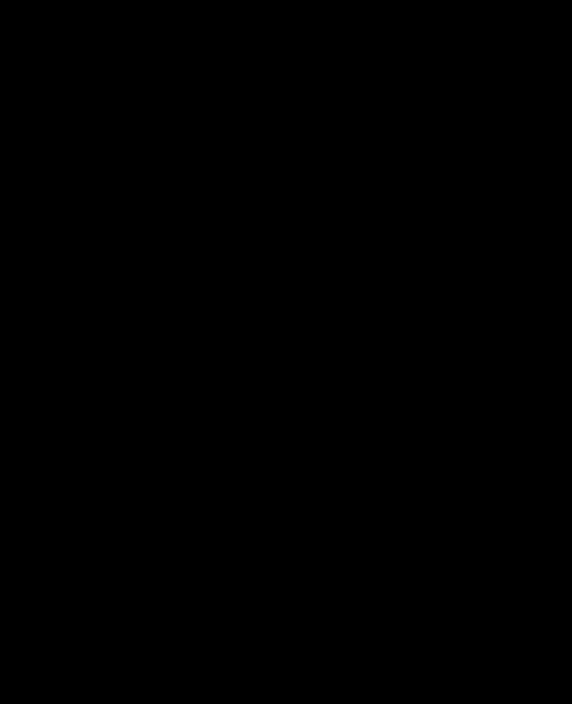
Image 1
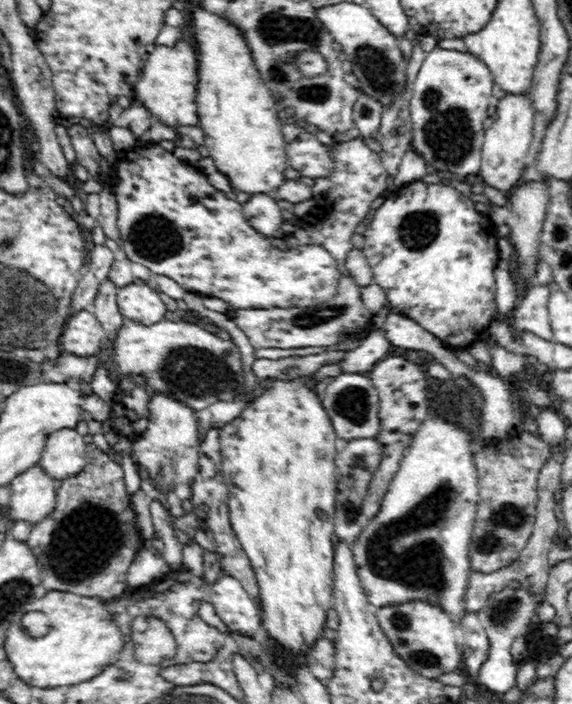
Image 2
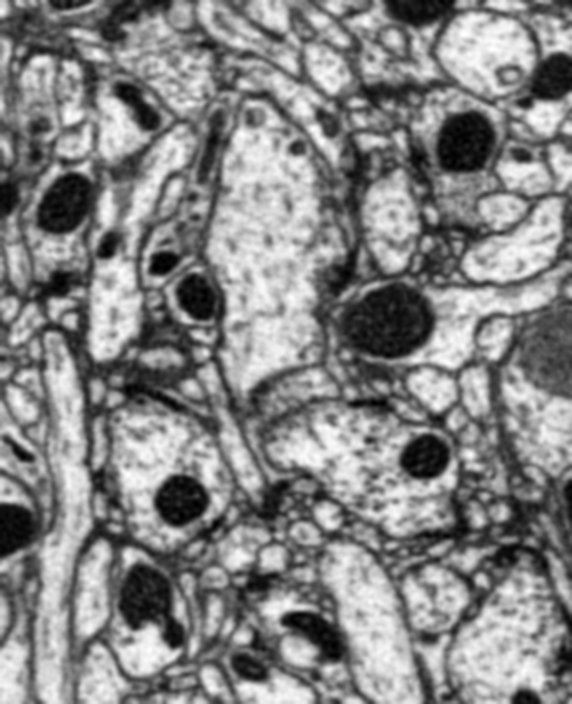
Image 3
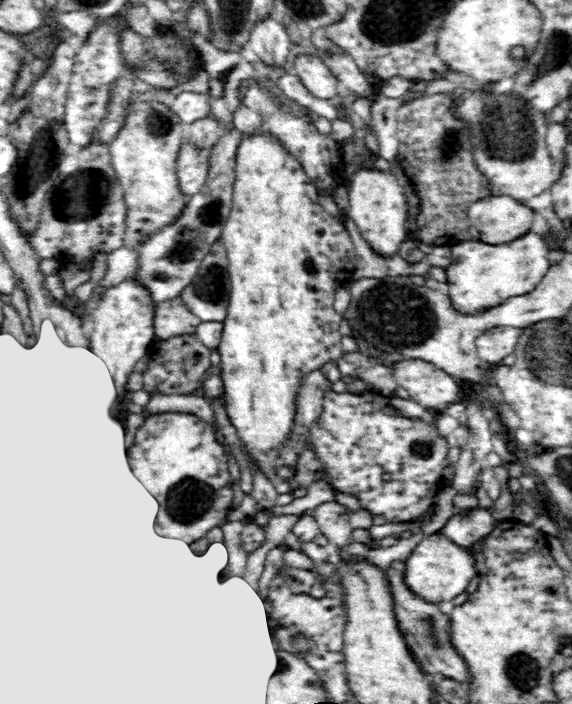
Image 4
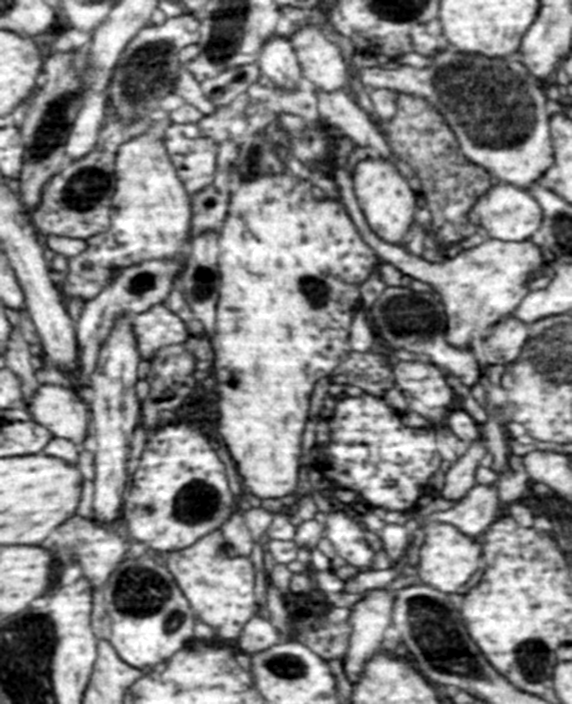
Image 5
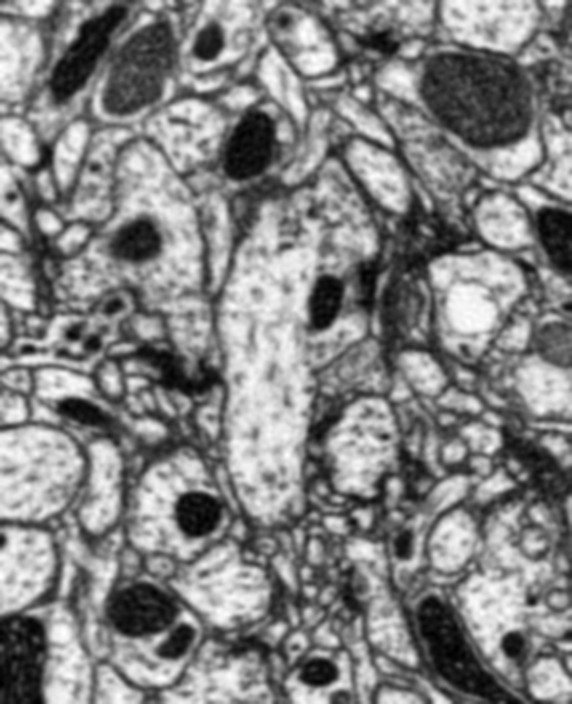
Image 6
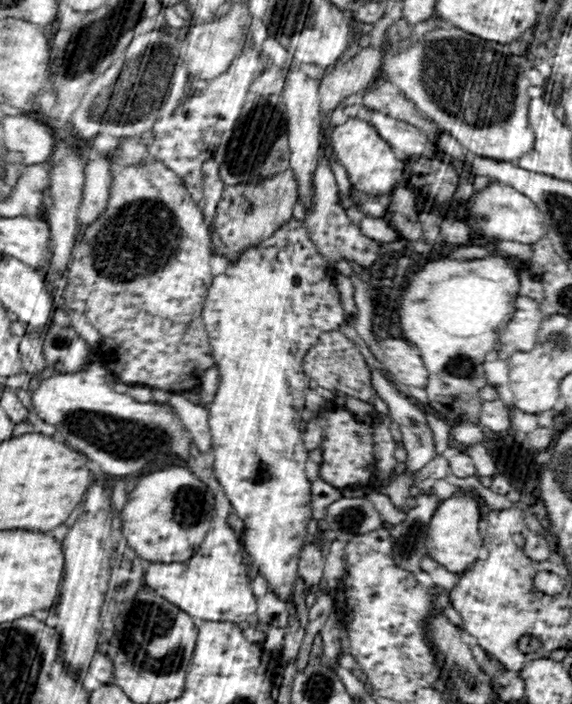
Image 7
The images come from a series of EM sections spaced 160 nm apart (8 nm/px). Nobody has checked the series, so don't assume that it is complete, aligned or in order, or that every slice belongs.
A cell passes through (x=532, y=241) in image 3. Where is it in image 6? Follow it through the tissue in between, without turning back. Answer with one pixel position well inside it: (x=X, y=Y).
(x=472, y=295)

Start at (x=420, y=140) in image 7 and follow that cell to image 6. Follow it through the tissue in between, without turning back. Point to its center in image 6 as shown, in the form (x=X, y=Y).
(x=365, y=122)

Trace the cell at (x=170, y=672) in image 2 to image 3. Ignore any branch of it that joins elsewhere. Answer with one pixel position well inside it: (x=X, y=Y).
(x=339, y=1)

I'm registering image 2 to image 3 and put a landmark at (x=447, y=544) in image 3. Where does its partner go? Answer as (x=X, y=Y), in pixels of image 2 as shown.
(x=143, y=152)

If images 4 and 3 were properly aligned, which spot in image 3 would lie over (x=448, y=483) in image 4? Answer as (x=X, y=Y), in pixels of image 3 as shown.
(x=449, y=495)

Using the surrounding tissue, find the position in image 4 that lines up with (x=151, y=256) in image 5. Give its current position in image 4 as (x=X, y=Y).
(x=159, y=249)

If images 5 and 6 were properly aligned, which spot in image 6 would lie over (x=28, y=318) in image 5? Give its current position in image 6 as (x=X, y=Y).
(x=24, y=309)

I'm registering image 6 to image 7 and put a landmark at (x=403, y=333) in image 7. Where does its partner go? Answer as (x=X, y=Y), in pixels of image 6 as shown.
(x=417, y=332)

